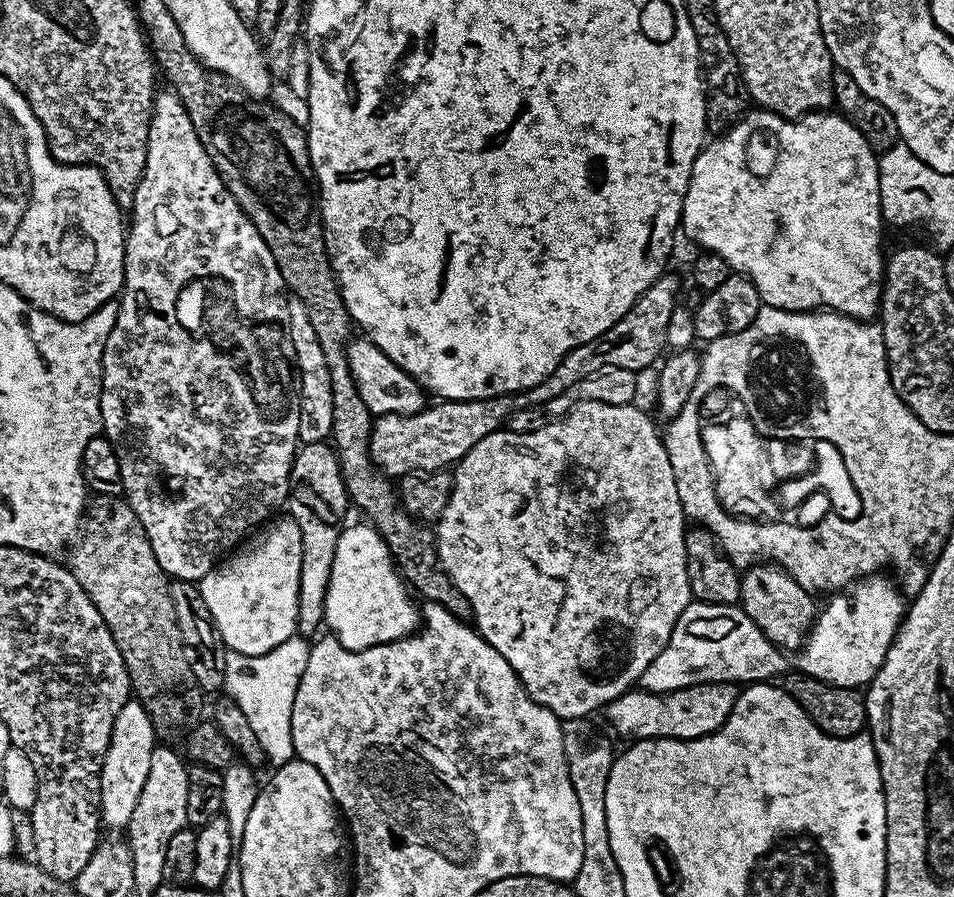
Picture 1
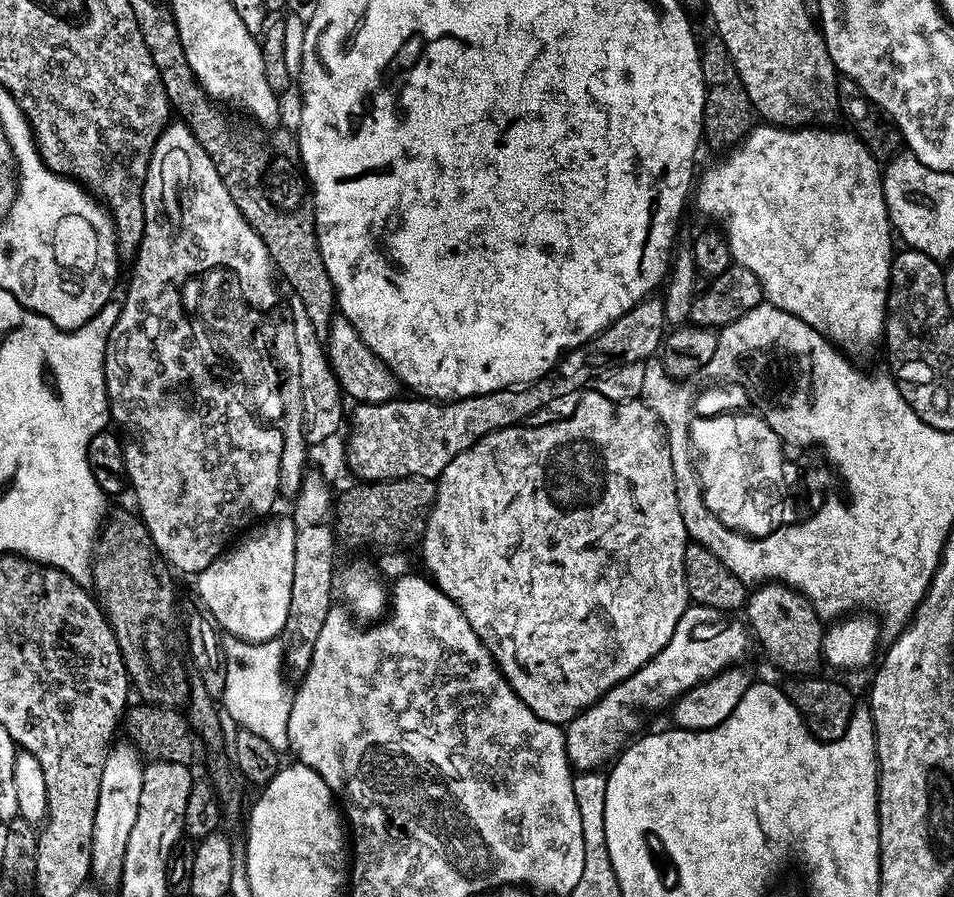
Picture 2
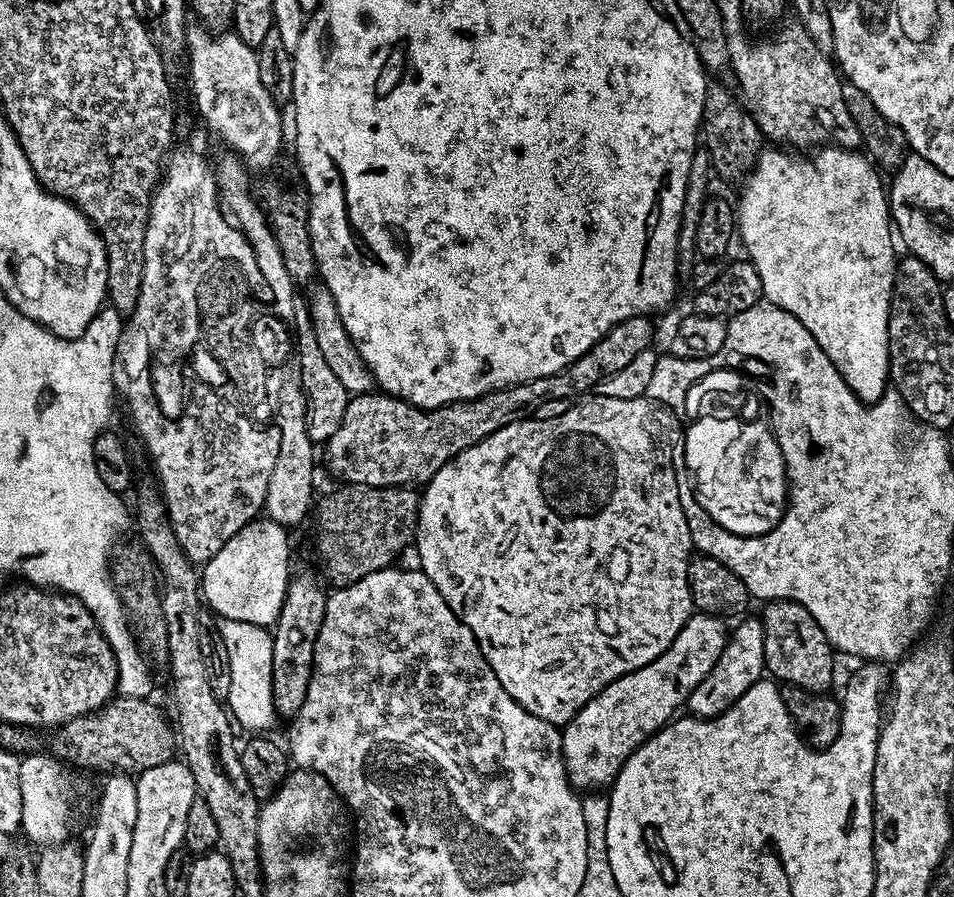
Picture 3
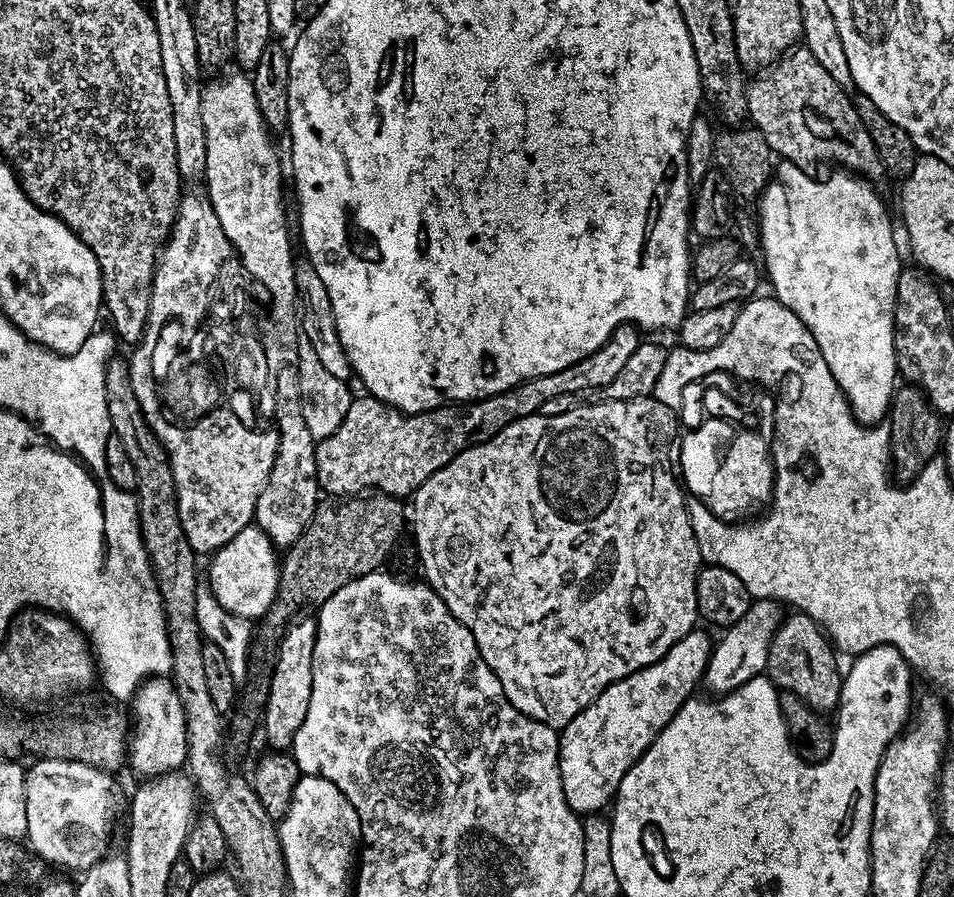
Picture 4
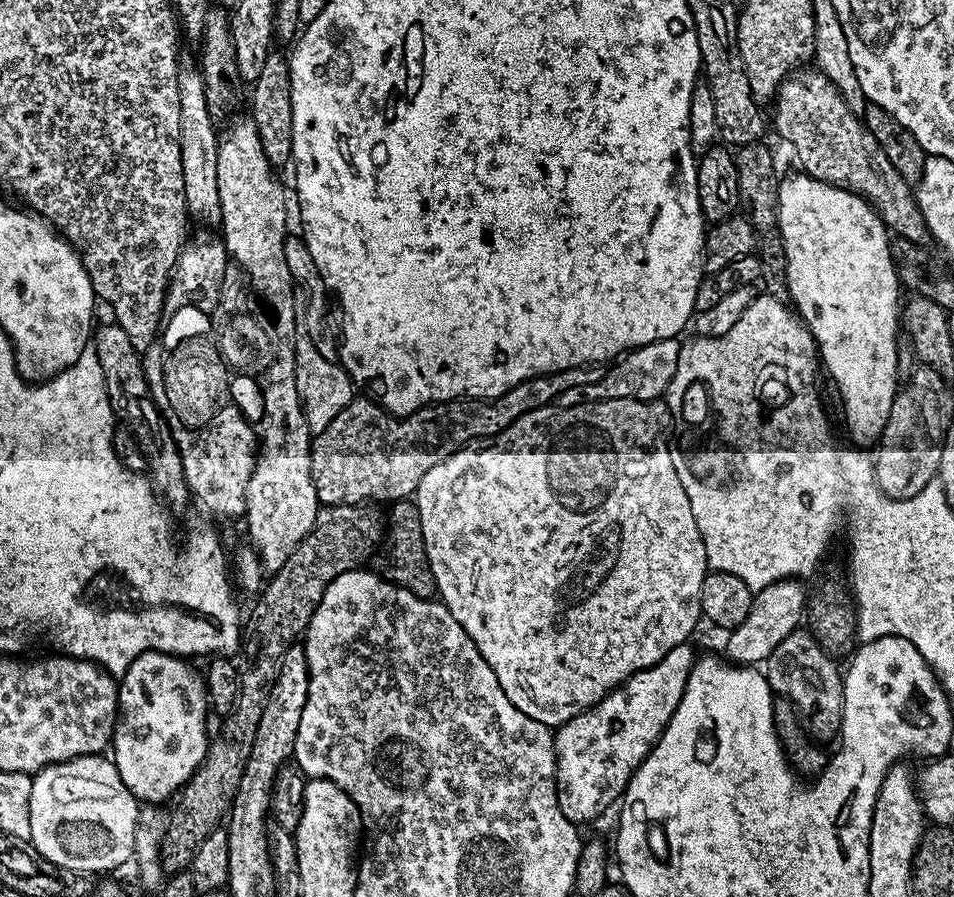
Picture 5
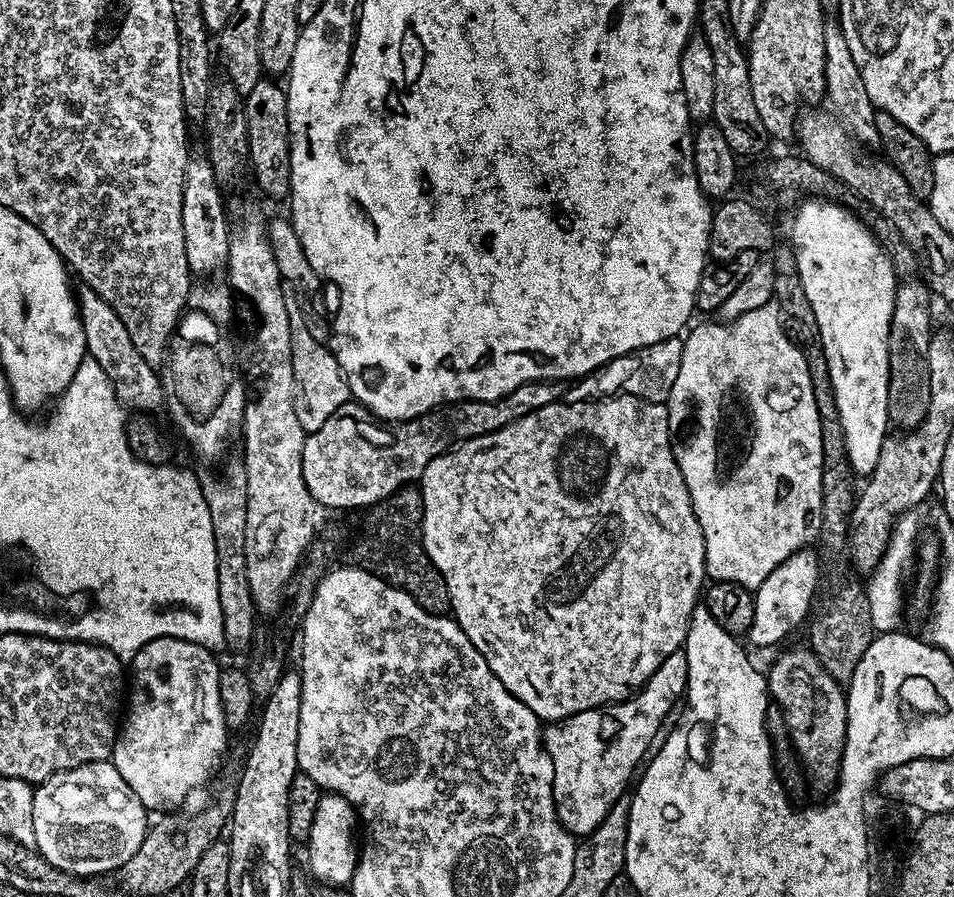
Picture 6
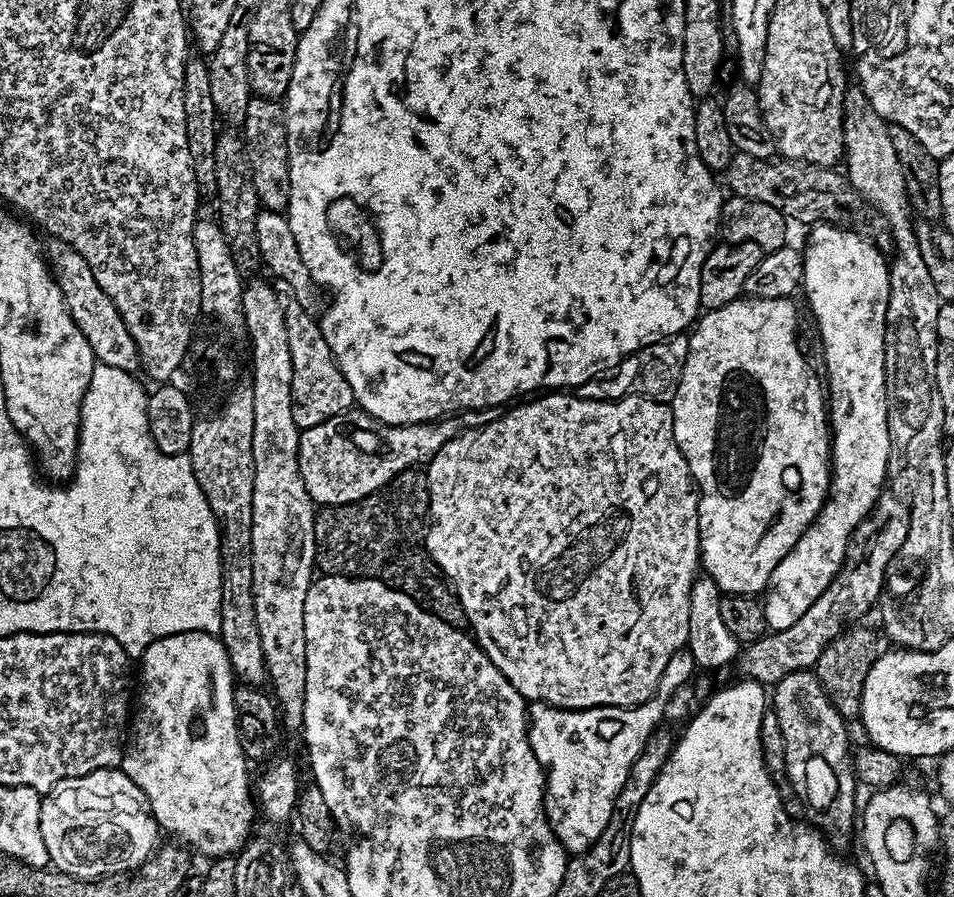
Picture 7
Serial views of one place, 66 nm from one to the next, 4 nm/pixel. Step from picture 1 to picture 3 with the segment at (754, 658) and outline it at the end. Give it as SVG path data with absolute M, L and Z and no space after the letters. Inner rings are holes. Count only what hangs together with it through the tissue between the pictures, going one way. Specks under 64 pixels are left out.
M694 614L682 626L682 630L670 642L670 646L654 662L610 682L601 690L578 714L573 720L569 720L562 728L562 750L564 751L564 769L568 772L568 783L573 789L581 790L600 790L602 786L611 785L615 780L620 768L627 762L628 756L634 754L644 745L649 736L660 731L665 724L673 719L676 707L683 705L688 696L714 670L714 662L722 654L722 650L728 645L730 635L729 629L724 629L725 621L718 616L705 616L703 614Z

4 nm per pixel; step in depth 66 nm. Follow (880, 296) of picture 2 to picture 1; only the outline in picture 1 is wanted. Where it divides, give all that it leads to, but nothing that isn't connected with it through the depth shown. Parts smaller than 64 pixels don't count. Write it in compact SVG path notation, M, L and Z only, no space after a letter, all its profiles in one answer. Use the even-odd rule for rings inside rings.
M755 111L741 115L740 119L735 121L727 131L709 139L696 155L680 215L683 235L685 232L694 243L701 244L699 247L703 251L721 256L733 273L747 276L767 307L769 304L772 308L780 308L781 313L811 312L817 307L815 305L817 296L824 303L821 305L825 309L840 312L844 316L853 316L856 320L871 321L877 315L880 306L886 267L886 252L880 249L882 217L880 215L880 162L877 153L872 151L872 147L868 145L866 138L858 131L855 124L835 111L810 112L807 116L796 119L779 116L776 112Z

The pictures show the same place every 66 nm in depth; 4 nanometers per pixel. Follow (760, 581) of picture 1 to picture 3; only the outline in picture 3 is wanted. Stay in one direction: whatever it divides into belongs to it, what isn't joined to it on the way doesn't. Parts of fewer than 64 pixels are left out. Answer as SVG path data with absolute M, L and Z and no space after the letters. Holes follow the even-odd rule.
M773 600L765 603L763 608L764 666L767 675L807 692L827 693L832 684L834 649L826 634L822 634L822 626L814 622L810 610L793 600Z

